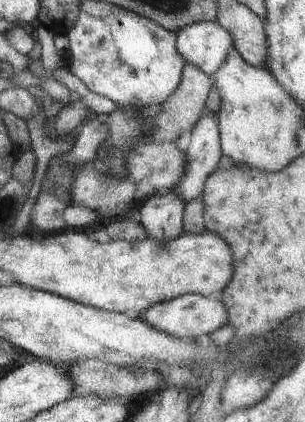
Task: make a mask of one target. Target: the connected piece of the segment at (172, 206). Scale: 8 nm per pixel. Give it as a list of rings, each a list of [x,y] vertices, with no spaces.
[[[173,187],[169,190],[165,195],[147,198],[140,209],[140,223],[147,235],[162,242],[178,237],[183,231],[185,203]]]

